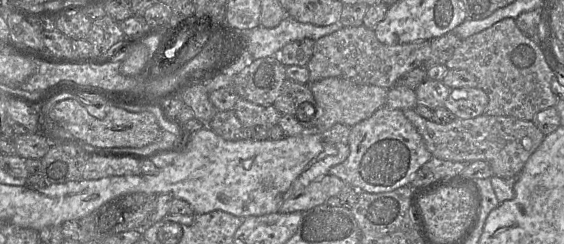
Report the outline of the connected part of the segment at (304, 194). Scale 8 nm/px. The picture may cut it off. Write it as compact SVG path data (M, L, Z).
M327 174L285 200L279 208L279 213L305 212L326 204L329 198L338 196L347 187L350 186L340 178Z

